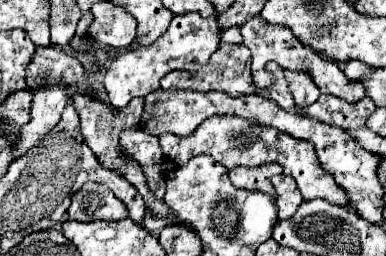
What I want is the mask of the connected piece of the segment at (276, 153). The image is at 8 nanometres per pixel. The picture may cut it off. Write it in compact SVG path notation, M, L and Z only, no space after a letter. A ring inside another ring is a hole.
M215 115L209 117L207 121L203 121L199 125L199 129L189 135L189 137L177 137L177 135L159 135L159 145L161 151L167 159L175 161L177 165L185 165L191 157L207 153L211 155L217 163L221 163L227 169L233 169L237 165L243 167L259 167L265 163L279 163L285 171L285 175L293 177L297 181L297 187L303 195L305 201L311 199L325 199L329 203L335 203L339 207L351 207L351 201L347 199L347 191L343 191L343 187L339 187L333 179L333 175L329 175L327 171L321 169L315 149L311 143L307 141L299 141L293 139L281 131L275 129L267 129L263 125L251 123L251 121L243 121L241 117L231 117L231 115ZM245 125L251 125L245 129Z

